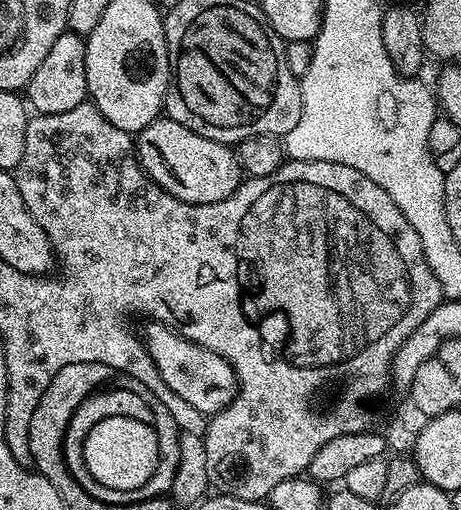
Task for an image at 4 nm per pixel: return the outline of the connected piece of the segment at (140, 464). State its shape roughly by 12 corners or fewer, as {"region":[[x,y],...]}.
{"region":[[103,417],[83,466],[107,489],[147,485],[163,459],[152,422]]}

